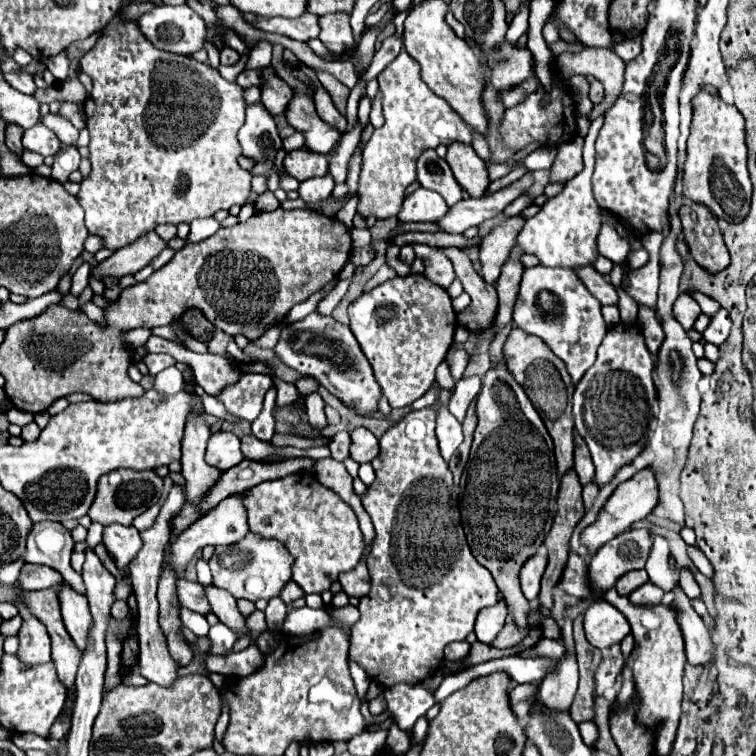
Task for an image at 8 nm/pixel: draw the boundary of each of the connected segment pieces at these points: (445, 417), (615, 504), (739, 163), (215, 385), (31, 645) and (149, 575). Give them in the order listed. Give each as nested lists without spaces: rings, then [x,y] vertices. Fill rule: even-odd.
[[[439,406],[435,432],[437,432],[441,456],[445,460],[449,460],[453,456],[453,452],[457,450],[457,446],[463,442],[463,430],[461,430],[461,424],[453,416],[449,416],[447,406]]]
[[[641,470],[627,482],[621,482],[615,488],[615,492],[609,496],[609,500],[605,502],[605,508],[601,508],[601,512],[597,514],[597,520],[581,532],[581,544],[585,546],[587,556],[591,558],[603,544],[617,538],[617,534],[631,528],[631,524],[635,524],[635,522],[643,520],[647,514],[651,514],[655,504],[657,504],[657,482],[649,470]]]
[[[699,90],[693,98],[691,134],[687,138],[687,160],[683,166],[683,196],[705,204],[713,216],[731,222],[743,220],[751,204],[743,116],[733,104],[707,90]]]
[[[151,336],[145,342],[147,352],[165,352],[171,354],[177,362],[185,362],[193,368],[195,382],[207,392],[217,394],[227,384],[233,384],[239,380],[239,370],[235,362],[231,362],[227,356],[215,356],[215,354],[197,354],[187,350],[185,346],[179,346],[173,340],[163,340],[161,336]]]
[[[17,604],[19,614],[23,618],[23,626],[19,630],[19,650],[17,656],[25,666],[43,664],[51,660],[51,640],[45,632],[45,626],[23,606]]]
[[[173,482],[173,488],[165,500],[165,504],[161,506],[159,510],[159,516],[155,518],[155,524],[147,530],[141,532],[141,538],[143,538],[143,548],[139,550],[137,558],[129,564],[129,576],[131,576],[131,584],[133,584],[133,590],[135,590],[135,596],[137,596],[137,616],[139,616],[139,622],[137,622],[137,636],[139,636],[139,672],[141,676],[145,676],[147,680],[151,682],[157,682],[157,684],[173,684],[173,680],[177,678],[175,670],[179,668],[175,664],[175,660],[169,656],[169,650],[167,650],[167,640],[165,640],[165,634],[161,632],[161,626],[159,626],[159,602],[157,602],[157,584],[159,584],[159,578],[161,578],[161,566],[163,566],[163,554],[165,554],[165,546],[171,538],[171,522],[173,522],[173,516],[177,516],[177,512],[181,512],[181,508],[185,506],[185,492],[183,492],[183,486]]]

